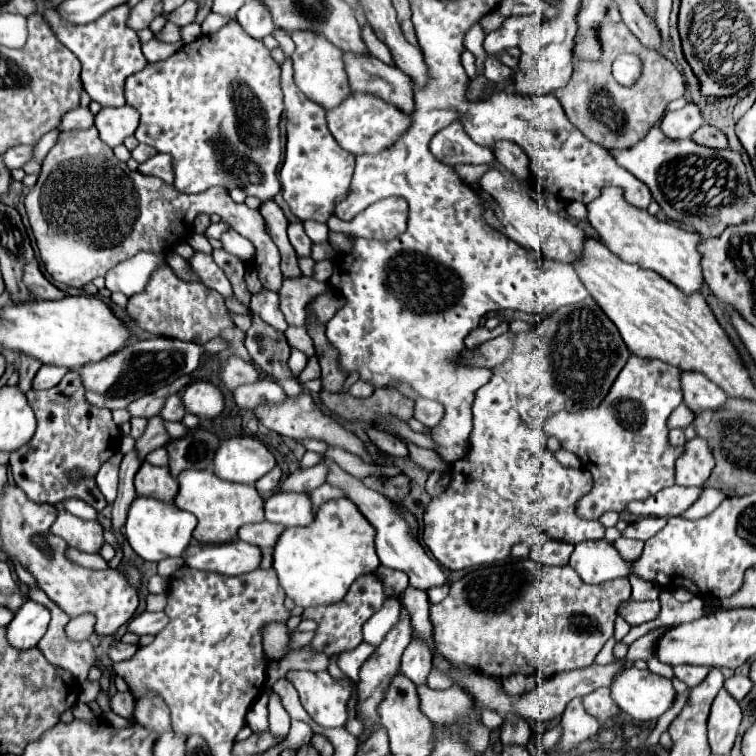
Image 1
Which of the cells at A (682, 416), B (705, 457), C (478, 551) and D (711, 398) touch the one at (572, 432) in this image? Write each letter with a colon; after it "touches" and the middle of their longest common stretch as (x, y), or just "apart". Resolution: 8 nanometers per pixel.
A: touches (670, 415)
B: touches (675, 463)
C: touches (584, 495)
D: touches (681, 387)

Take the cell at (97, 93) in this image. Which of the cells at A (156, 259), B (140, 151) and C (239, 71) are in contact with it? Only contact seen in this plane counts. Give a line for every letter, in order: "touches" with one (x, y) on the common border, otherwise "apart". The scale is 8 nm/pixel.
A: apart
B: apart
C: touches (126, 79)

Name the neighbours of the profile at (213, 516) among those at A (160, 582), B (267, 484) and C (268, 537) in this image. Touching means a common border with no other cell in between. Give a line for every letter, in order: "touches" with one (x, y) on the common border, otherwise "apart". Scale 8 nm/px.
A: apart
B: touches (258, 491)
C: touches (247, 524)

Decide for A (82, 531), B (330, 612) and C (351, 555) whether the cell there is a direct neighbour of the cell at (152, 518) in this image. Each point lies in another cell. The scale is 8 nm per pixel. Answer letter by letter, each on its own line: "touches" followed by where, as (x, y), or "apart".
A: apart
B: apart
C: apart

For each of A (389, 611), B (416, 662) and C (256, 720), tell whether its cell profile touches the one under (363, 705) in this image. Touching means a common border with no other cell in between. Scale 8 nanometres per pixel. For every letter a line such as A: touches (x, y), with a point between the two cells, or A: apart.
A: touches (393, 626)
B: touches (403, 652)
C: apart

